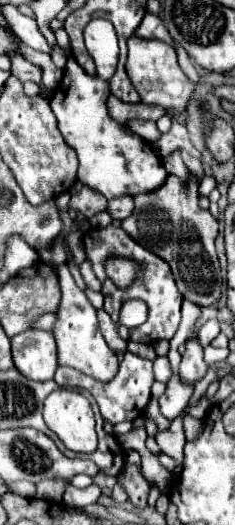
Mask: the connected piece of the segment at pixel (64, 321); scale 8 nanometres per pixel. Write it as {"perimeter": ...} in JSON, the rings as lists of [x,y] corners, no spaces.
{"perimeter":[[[66,263],[56,265],[56,275],[58,275],[60,287],[64,289],[62,303],[60,303],[60,309],[58,309],[58,321],[52,329],[56,343],[58,343],[58,363],[74,367],[74,369],[78,369],[78,371],[82,371],[82,373],[86,373],[94,379],[110,381],[118,373],[118,357],[110,349],[110,345],[104,341],[104,337],[98,329],[96,309],[90,305],[84,291],[78,289],[78,285],[74,283]]]}

